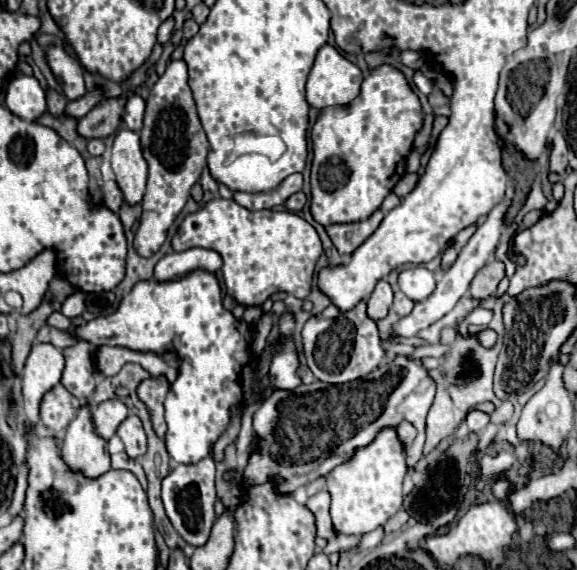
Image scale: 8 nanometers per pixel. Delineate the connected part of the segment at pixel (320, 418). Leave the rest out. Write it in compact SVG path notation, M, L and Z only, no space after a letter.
M395 356L393 360L383 362L375 372L365 378L353 380L349 384L331 386L315 380L313 384L301 384L295 390L275 390L253 416L253 434L255 442L251 444L249 460L243 468L243 480L239 484L237 500L245 502L251 486L271 480L279 494L293 496L299 486L313 482L319 476L327 476L333 468L349 462L357 448L369 446L381 428L397 428L403 420L411 422L417 432L425 432L427 412L433 404L437 392L437 382L429 376L427 368L409 356Z

